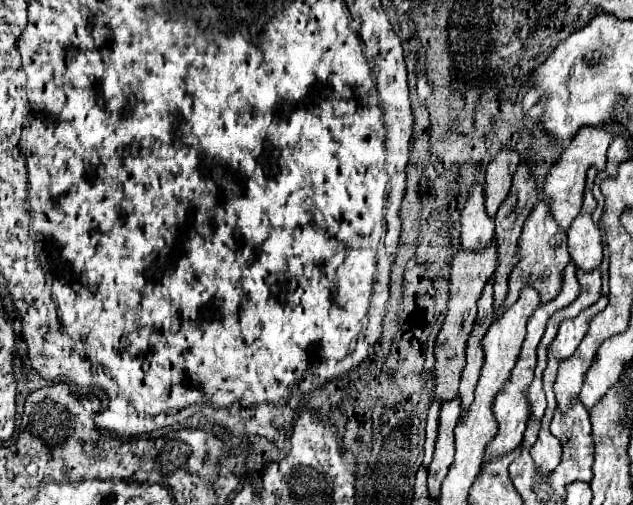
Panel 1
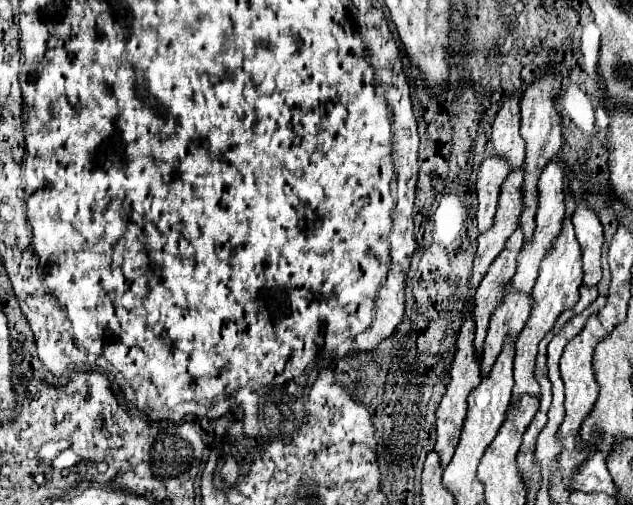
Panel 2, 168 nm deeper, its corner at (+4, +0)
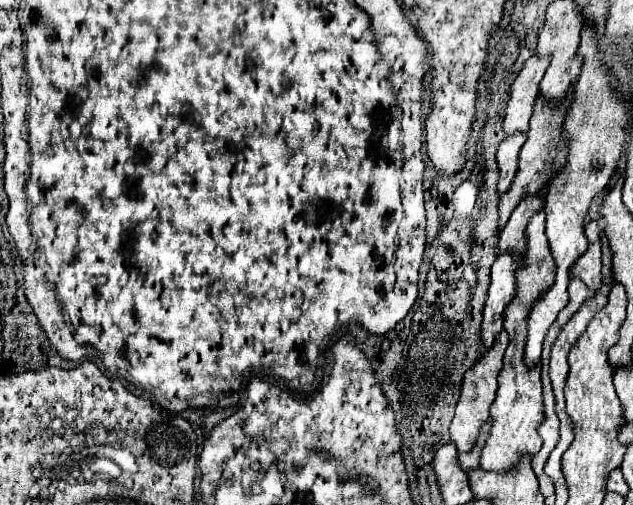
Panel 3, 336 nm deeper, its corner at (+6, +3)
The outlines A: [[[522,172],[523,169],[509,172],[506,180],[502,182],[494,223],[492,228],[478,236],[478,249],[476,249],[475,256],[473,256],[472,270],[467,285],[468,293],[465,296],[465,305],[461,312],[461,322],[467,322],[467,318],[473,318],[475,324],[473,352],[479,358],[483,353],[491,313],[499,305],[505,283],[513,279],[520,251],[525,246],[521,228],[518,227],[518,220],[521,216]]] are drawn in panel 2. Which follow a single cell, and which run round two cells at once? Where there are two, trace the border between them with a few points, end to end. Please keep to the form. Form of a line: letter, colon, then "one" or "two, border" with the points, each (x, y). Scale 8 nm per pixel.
A: two, border (517, 226), (475, 288), (472, 297), (473, 317)

